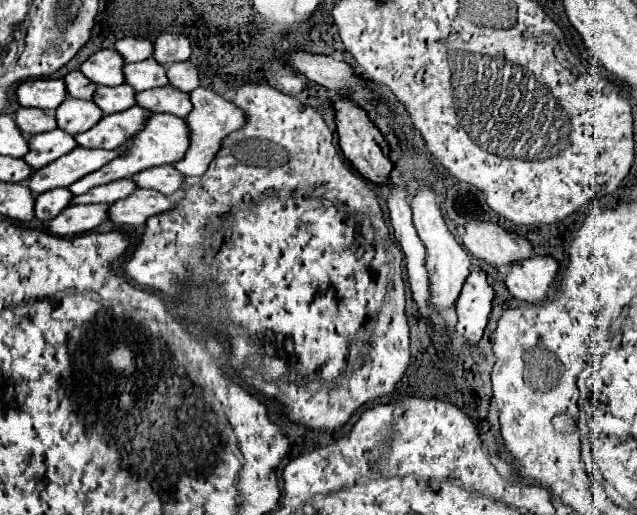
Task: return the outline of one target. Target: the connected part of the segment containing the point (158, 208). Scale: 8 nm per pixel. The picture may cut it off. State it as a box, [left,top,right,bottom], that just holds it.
[108,188,174,226]

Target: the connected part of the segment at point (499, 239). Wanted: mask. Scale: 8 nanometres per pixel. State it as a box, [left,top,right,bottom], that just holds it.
[462,220,532,266]

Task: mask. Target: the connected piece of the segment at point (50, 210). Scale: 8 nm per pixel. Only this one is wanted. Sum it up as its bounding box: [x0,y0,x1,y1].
[34,188,72,222]

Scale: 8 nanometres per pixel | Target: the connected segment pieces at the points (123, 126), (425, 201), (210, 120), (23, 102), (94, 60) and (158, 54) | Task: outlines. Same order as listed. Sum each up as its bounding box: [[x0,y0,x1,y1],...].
[[74,106,148,150],[412,188,470,312],[172,86,244,176],[16,78,66,110],[80,50,124,86],[154,34,192,66]]

